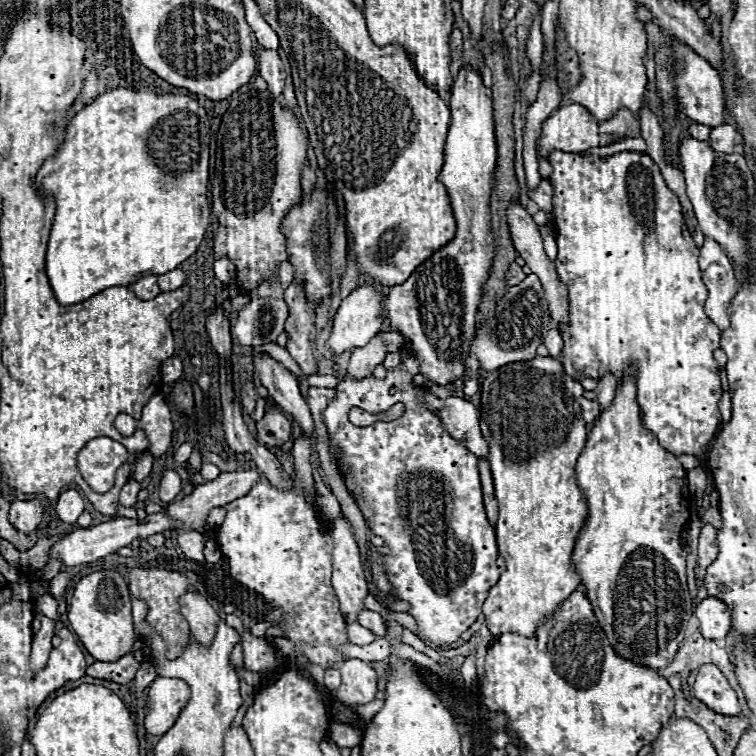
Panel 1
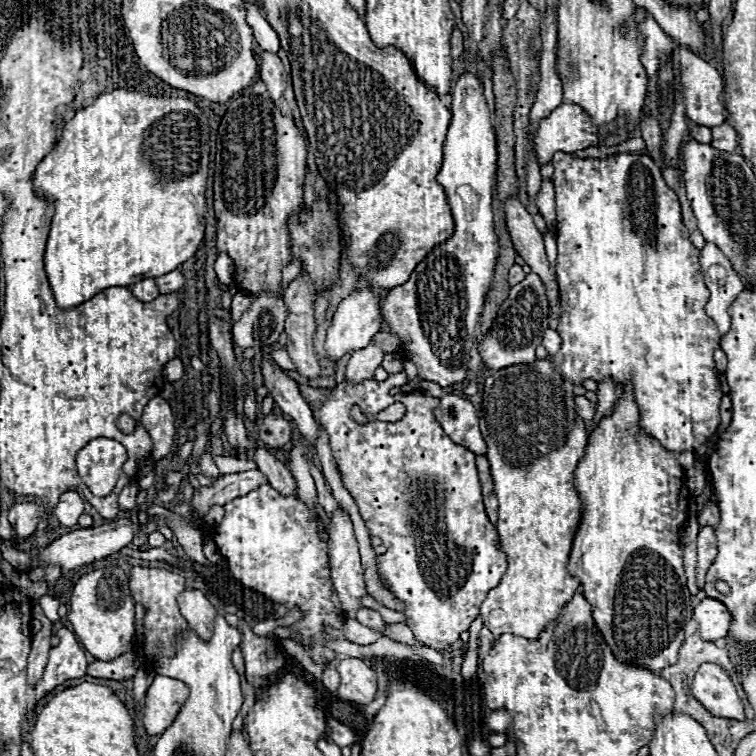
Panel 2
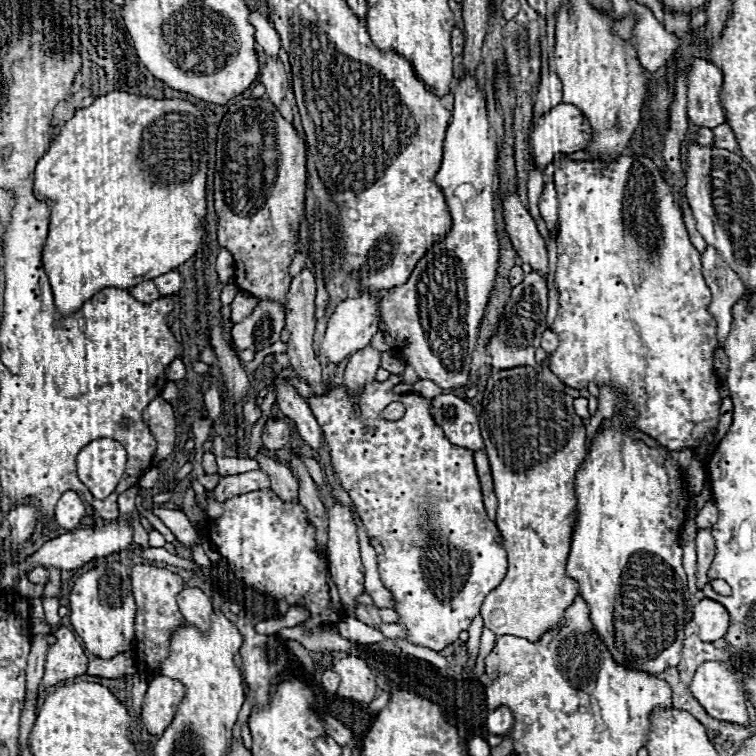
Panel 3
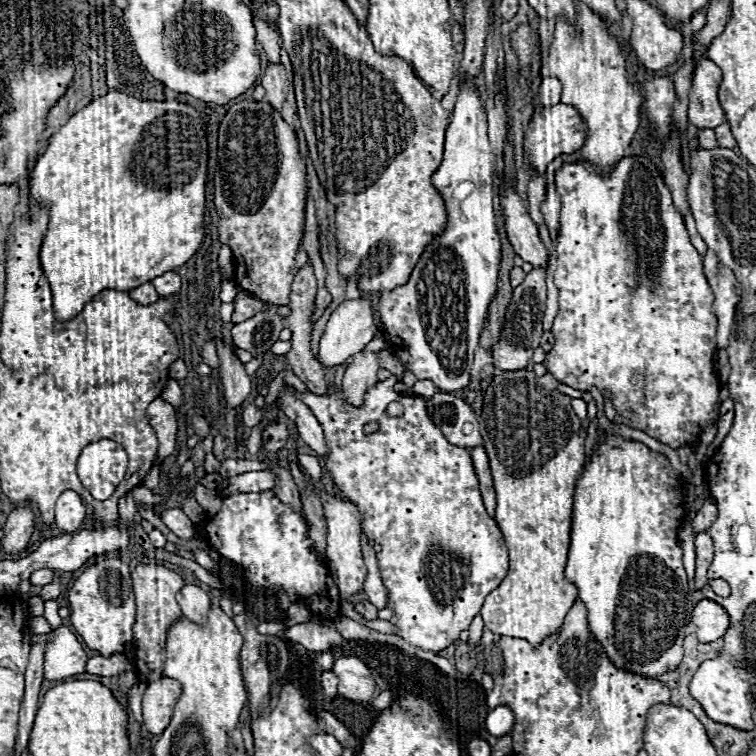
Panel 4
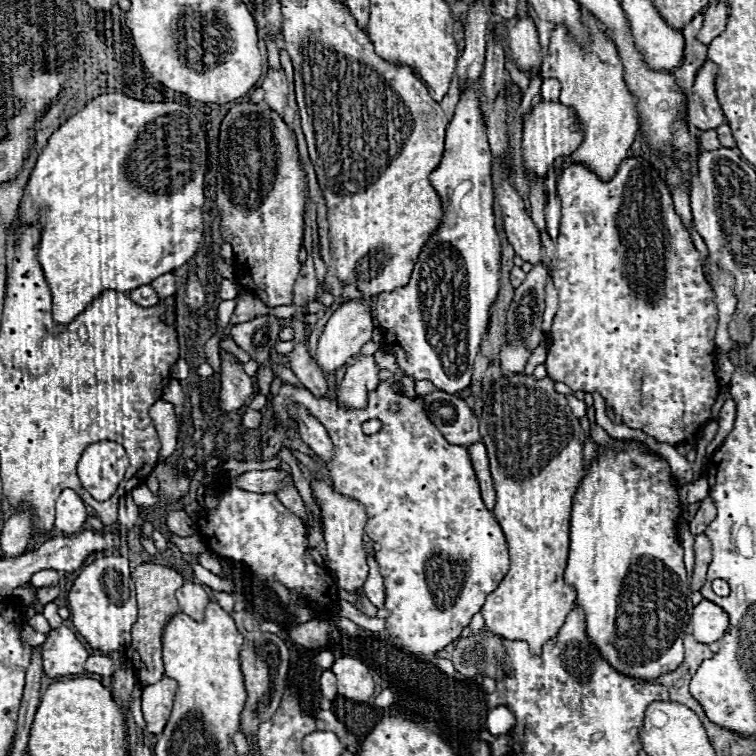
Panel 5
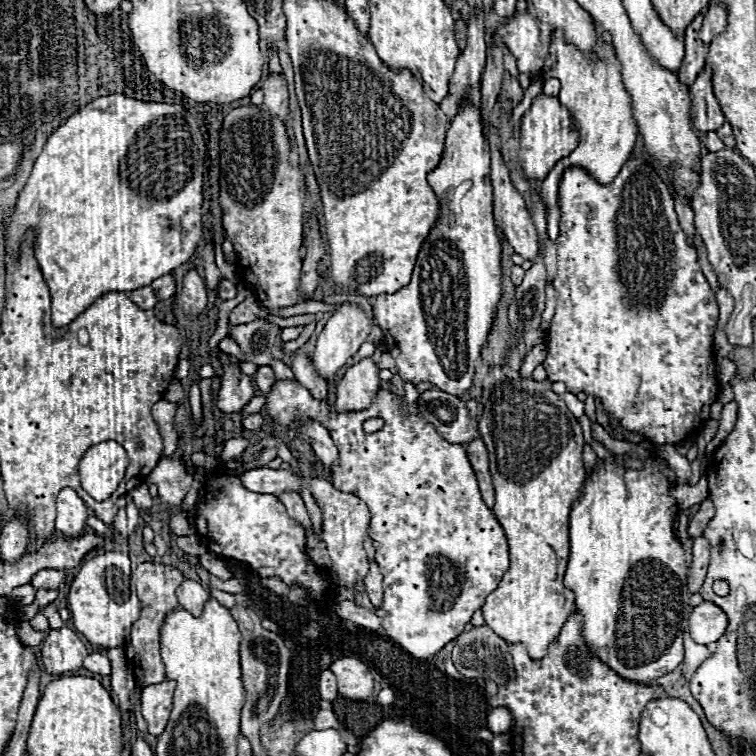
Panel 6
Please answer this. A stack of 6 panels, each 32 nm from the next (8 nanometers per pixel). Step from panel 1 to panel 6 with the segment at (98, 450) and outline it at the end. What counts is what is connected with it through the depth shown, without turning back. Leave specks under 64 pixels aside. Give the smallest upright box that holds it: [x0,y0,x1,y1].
[80,442,126,500]

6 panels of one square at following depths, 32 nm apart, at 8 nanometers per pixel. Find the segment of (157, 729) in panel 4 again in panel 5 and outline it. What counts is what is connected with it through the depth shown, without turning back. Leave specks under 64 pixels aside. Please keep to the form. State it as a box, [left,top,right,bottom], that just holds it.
[142,678,176,734]

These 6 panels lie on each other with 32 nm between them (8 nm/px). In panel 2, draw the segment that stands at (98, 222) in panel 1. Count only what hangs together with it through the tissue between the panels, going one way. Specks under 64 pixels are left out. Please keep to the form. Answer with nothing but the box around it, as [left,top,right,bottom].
[34,90,208,310]

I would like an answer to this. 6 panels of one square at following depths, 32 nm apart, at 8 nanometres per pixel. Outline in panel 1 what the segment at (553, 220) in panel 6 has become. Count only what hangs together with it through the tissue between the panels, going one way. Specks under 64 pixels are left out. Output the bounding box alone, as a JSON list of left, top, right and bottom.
[530,180,554,220]

